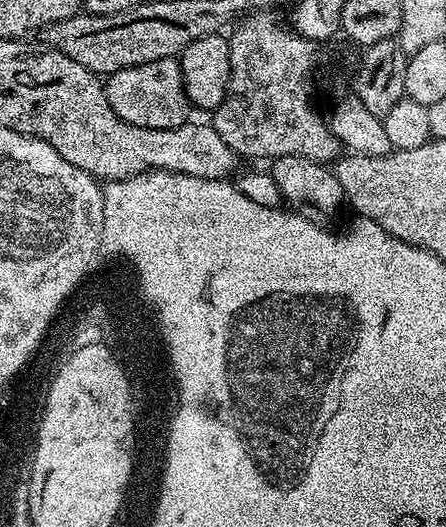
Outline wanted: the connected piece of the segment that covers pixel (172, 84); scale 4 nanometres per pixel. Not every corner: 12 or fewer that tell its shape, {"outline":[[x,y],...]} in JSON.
{"outline":[[165,58],[109,75],[112,112],[144,128],[188,121],[182,64]]}

